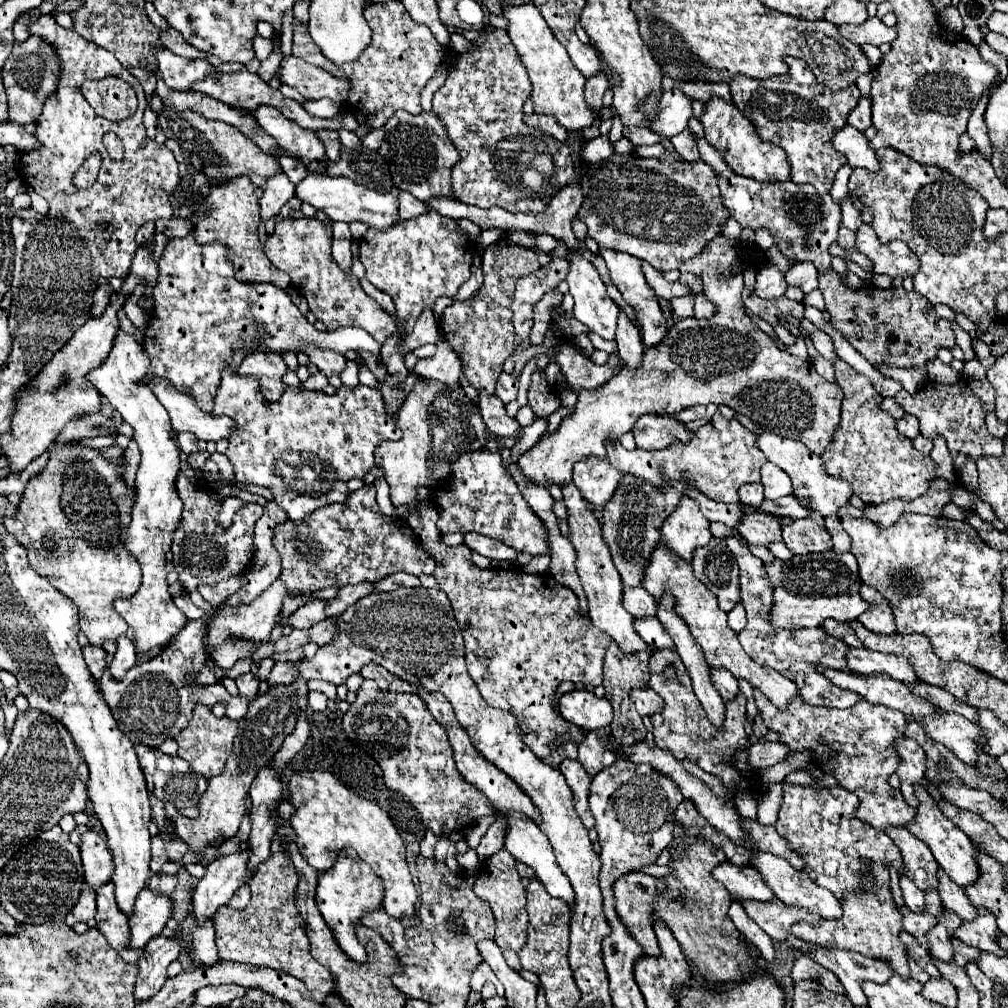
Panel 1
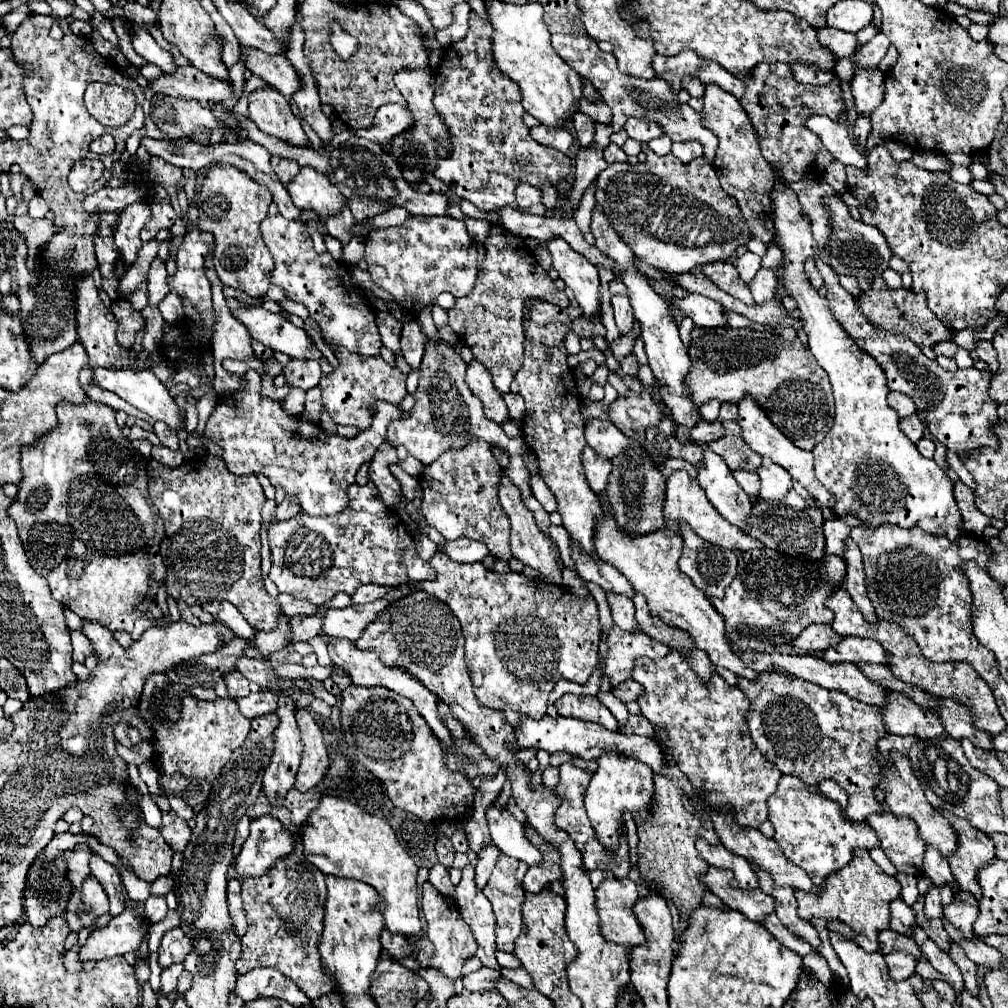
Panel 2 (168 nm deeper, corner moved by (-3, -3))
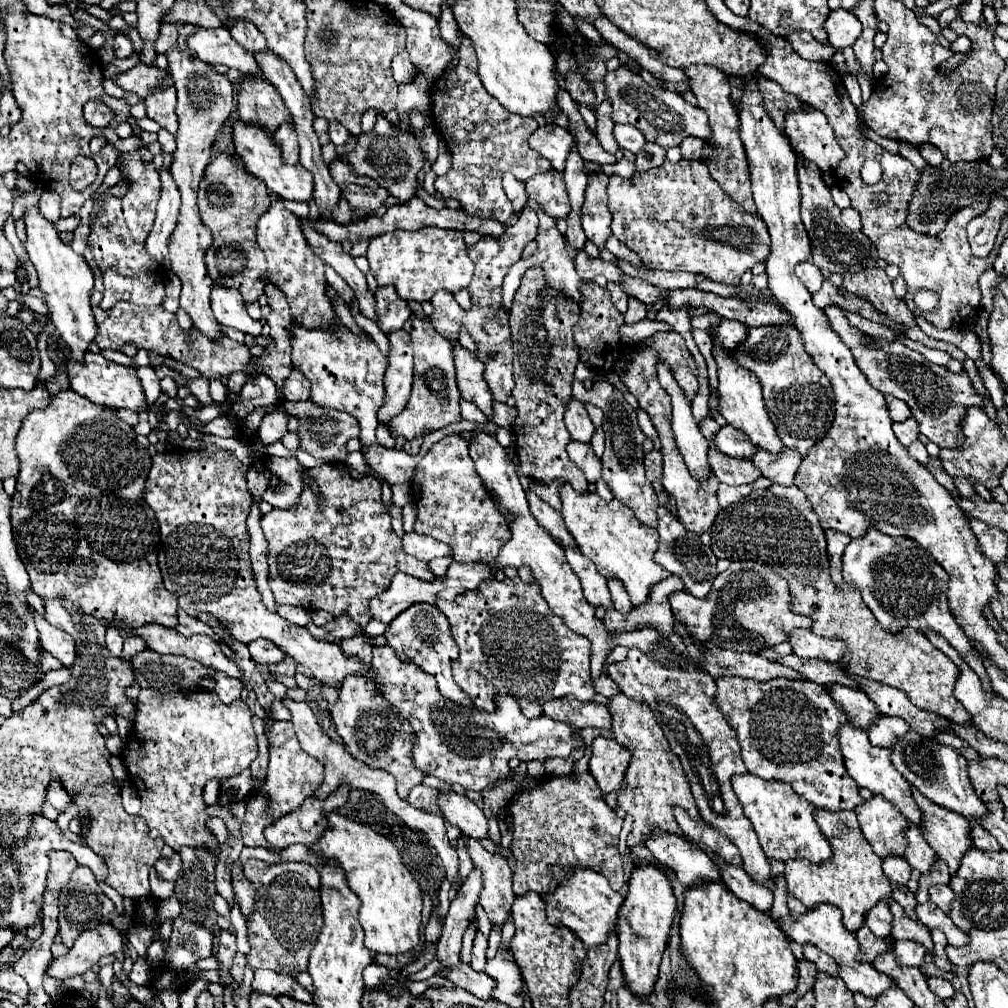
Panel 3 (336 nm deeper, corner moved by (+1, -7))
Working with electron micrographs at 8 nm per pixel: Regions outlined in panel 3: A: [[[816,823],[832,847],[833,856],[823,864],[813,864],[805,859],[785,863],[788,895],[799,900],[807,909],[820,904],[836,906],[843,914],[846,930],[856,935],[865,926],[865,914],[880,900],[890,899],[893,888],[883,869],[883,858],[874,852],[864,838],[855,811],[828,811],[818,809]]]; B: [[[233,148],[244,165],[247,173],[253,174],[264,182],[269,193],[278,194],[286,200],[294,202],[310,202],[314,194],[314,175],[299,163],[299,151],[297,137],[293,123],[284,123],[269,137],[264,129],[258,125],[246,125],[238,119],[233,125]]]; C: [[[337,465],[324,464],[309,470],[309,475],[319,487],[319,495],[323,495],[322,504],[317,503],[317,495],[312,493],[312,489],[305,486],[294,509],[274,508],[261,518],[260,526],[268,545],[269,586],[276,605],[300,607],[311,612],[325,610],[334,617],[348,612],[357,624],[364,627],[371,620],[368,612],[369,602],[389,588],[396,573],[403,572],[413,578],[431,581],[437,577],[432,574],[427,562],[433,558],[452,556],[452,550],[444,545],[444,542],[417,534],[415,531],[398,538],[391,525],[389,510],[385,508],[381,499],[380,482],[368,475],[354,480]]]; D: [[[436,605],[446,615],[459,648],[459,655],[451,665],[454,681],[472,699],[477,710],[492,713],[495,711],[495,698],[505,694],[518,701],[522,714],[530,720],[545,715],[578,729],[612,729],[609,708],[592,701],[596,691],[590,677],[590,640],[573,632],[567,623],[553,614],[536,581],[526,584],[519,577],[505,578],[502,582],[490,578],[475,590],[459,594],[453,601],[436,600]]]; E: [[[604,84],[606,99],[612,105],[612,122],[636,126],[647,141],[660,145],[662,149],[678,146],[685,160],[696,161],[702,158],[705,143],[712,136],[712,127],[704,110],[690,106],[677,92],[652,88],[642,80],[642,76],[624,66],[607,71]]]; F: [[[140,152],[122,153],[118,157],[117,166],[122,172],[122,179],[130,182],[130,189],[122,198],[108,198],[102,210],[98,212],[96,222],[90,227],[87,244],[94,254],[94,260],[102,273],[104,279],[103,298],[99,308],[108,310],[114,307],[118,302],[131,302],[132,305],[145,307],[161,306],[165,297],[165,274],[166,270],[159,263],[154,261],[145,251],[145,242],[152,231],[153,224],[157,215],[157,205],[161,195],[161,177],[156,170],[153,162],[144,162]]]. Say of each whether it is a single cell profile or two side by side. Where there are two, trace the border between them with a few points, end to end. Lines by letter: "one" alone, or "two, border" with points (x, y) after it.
A: one
B: two, border (273, 137), (272, 140), (279, 150), (281, 161), (287, 164), (298, 163)
C: two, border (401, 538), (401, 547), (406, 552), (426, 562)
D: two, border (591, 701), (581, 700), (573, 696), (549, 699), (542, 707), (543, 714)
E: two, border (705, 142), (699, 137), (689, 136), (679, 146)
F: one

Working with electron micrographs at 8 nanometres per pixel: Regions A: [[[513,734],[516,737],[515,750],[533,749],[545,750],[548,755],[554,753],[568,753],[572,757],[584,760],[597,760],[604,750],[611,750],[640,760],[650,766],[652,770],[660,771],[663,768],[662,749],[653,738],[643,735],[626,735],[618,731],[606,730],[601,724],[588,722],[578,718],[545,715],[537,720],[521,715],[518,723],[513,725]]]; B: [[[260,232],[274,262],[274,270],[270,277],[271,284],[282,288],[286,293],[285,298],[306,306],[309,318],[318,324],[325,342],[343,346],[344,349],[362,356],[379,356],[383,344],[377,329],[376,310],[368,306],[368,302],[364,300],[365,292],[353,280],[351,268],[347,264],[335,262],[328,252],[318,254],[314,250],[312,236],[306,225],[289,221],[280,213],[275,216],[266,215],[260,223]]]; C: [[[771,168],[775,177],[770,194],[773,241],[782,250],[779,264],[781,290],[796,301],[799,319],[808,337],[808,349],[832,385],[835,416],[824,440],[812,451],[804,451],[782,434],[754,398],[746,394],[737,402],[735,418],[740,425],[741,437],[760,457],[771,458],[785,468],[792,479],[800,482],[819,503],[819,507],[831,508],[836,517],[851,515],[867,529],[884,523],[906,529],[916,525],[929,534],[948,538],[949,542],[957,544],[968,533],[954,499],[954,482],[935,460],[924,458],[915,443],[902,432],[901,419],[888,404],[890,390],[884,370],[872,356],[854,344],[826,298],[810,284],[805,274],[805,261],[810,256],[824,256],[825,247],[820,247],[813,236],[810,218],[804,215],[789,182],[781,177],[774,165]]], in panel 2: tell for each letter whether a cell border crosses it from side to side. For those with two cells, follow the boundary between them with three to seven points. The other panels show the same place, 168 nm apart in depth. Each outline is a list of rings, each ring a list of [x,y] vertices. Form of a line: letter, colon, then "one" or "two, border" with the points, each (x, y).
A: one
B: one
C: two, border (812, 451), (812, 470), (815, 477), (833, 497), (834, 500), (831, 507)

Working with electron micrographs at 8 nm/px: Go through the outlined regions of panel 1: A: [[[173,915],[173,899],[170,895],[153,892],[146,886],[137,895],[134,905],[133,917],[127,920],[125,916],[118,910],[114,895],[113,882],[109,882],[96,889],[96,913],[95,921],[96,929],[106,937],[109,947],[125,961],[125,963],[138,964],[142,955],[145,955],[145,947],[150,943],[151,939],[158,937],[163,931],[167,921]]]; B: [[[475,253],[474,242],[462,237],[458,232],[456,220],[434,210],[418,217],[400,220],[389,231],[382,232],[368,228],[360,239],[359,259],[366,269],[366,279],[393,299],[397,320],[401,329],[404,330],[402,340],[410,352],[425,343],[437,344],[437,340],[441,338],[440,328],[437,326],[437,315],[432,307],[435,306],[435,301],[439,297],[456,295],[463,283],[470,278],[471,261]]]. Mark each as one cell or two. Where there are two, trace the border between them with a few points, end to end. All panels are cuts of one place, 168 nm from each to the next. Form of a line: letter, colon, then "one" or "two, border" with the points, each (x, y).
A: two, border (128, 920), (127, 927), (130, 932), (130, 945), (143, 948)
B: two, border (431, 308), (426, 307), (417, 316), (412, 331), (404, 335)

